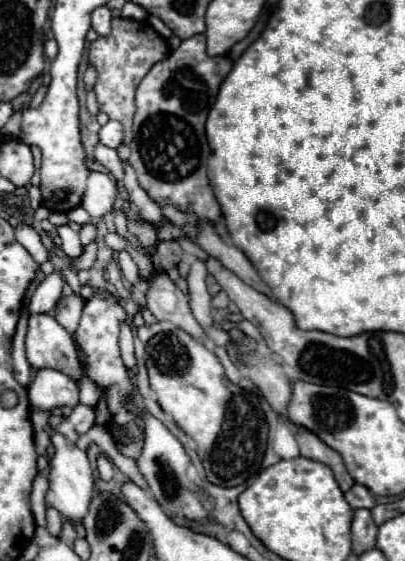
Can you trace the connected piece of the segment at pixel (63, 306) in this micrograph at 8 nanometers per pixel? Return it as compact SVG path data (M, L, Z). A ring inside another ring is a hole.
M71 294L67 298L61 298L57 308L53 310L55 320L73 336L73 340L75 340L75 330L79 326L79 318L81 318L83 306L85 306L85 302L79 296Z

